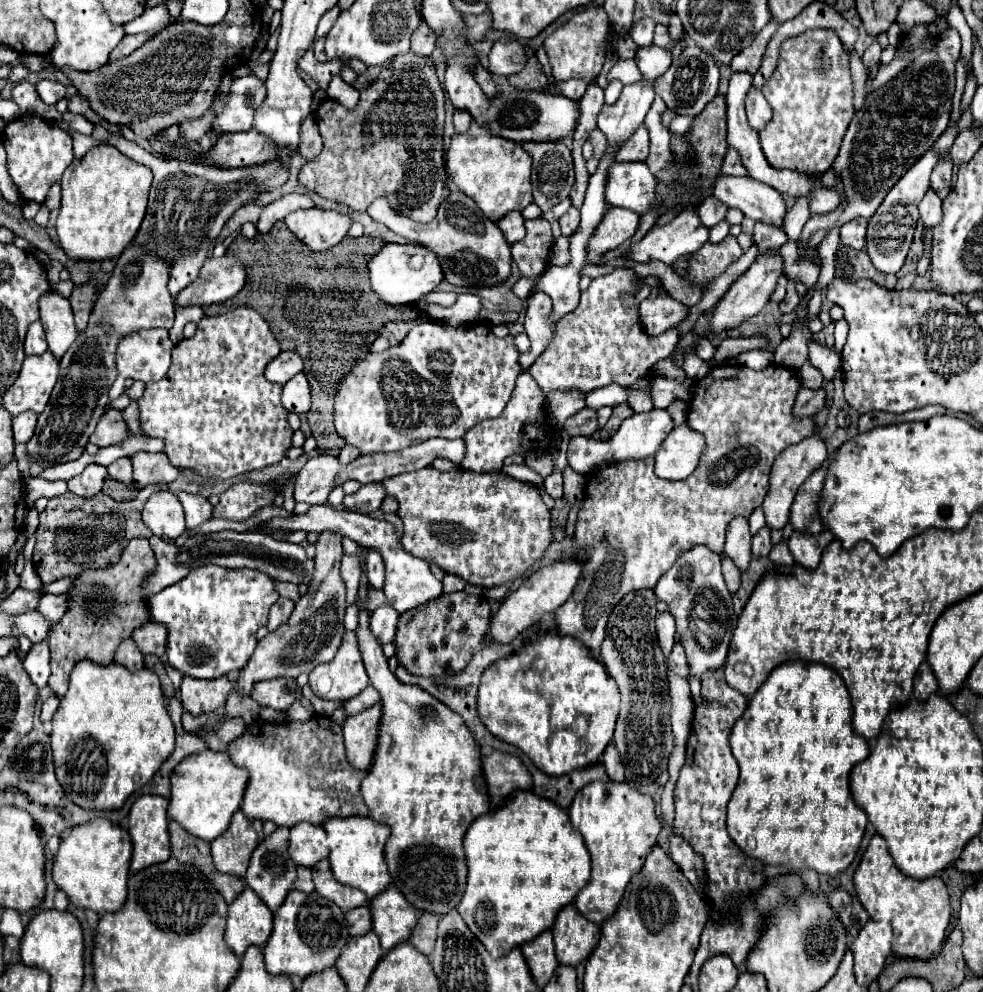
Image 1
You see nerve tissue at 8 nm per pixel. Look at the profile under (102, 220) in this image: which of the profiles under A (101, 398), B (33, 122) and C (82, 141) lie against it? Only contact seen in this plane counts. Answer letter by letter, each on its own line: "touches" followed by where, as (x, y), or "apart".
A: touches (121, 252)
B: touches (65, 170)
C: touches (83, 154)

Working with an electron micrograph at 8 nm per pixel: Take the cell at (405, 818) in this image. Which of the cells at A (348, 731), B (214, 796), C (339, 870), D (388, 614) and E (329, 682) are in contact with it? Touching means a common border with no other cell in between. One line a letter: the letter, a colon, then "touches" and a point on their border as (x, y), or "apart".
A: touches (376, 736)
B: apart
C: touches (384, 845)
D: touches (369, 632)
E: touches (362, 657)

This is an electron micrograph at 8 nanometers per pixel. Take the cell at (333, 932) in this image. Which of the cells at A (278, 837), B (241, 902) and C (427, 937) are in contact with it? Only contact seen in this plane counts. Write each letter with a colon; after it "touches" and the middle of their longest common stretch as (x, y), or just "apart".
A: touches (283, 901)
B: touches (270, 931)
C: apart

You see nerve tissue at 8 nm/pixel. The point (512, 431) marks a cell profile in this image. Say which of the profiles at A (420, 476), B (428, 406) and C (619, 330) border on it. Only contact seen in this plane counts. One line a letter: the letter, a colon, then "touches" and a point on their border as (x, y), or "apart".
A: touches (479, 472)
B: touches (501, 412)
C: touches (537, 383)

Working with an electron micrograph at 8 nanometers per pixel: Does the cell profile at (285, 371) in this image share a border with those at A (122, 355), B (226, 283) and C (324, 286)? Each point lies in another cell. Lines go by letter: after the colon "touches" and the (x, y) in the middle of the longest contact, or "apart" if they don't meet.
A: apart
B: apart
C: touches (297, 355)

